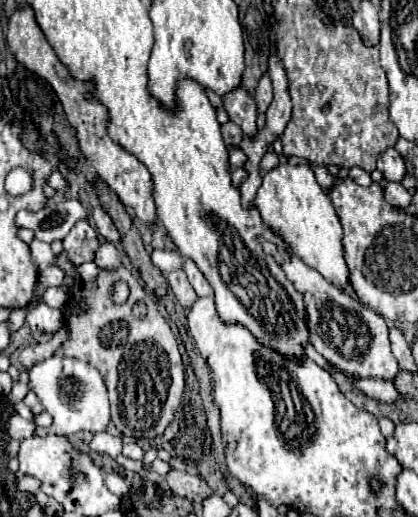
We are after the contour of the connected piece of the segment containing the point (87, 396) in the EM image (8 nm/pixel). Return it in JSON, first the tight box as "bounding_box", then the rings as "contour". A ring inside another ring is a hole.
{"bounding_box":[30,355,110,437],"contour":[[[58,355],[44,359],[30,369],[30,389],[38,395],[44,409],[54,417],[52,431],[56,433],[64,433],[68,437],[78,431],[100,433],[106,431],[106,425],[110,423],[110,405],[104,379],[88,363]]]}

